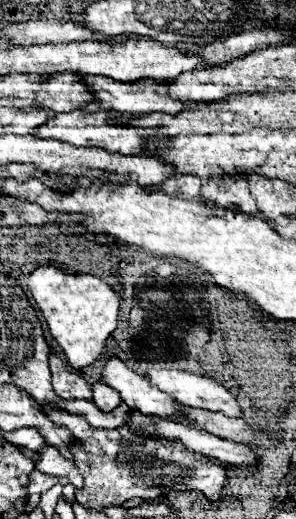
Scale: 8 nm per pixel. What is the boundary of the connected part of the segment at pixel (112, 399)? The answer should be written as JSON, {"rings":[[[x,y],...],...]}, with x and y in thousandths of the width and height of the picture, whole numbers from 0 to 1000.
{"rings":[[[331,736],[331,740],[311,744],[311,755],[318,755],[318,778],[324,778],[345,794],[378,794],[378,790],[399,786],[405,775],[412,775],[405,759],[399,759],[392,751],[378,751],[365,740]]]}

